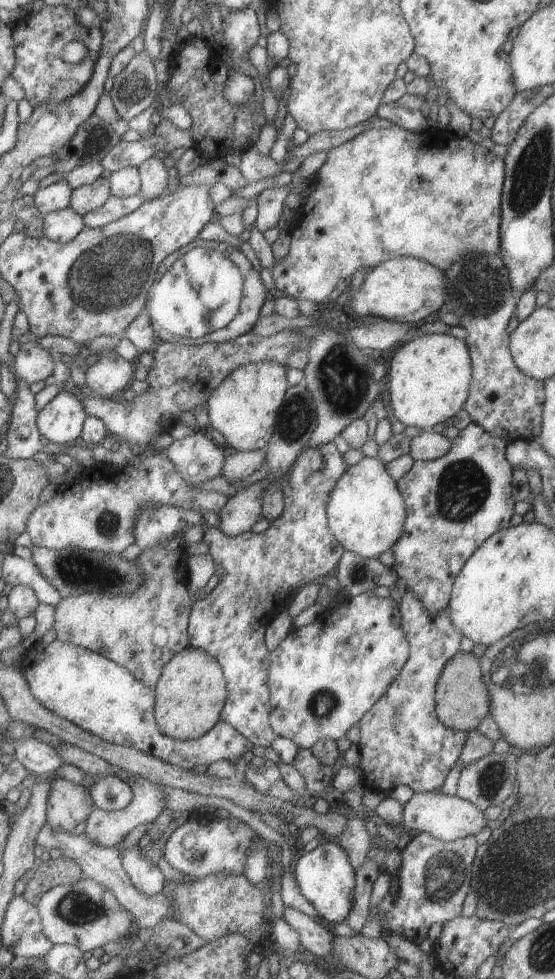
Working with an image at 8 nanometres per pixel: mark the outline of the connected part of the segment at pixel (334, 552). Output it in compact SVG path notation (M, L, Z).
M334 442L309 446L300 452L295 459L295 466L291 470L289 482L283 493L283 510L277 518L269 522L269 530L255 535L250 531L234 537L223 536L218 527L208 527L204 531L203 539L209 546L209 555L212 563L223 568L223 578L218 580L216 586L209 594L192 603L188 616L187 634L188 646L203 650L205 654L215 657L215 662L221 668L226 681L227 698L220 712L221 720L231 725L241 736L255 746L267 748L276 737L269 726L269 688L267 688L267 670L269 670L269 650L264 645L264 632L271 622L271 616L279 614L281 606L266 605L266 594L271 598L285 598L297 587L310 583L317 576L331 575L339 562L344 548L335 540L327 524L325 507L329 502L329 494L335 482L341 478L347 465L341 460L341 454L335 448Z

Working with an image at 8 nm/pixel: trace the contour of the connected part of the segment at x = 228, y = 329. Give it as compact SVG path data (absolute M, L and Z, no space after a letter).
M197 238L193 239L189 244L186 244L185 246L182 246L181 248L178 248L177 250L174 250L169 254L169 256L166 256L163 258L163 260L159 263L159 266L157 267L157 270L155 274L157 275L157 279L160 279L167 270L169 270L169 267L179 256L182 254L185 254L188 250L191 250L195 247L201 247L206 248L207 250L216 250L217 252L221 252L221 254L224 254L237 266L239 269L239 272L241 273L241 276L243 278L243 290L241 296L241 300L239 303L239 310L237 310L237 314L235 314L235 318L229 322L229 324L226 324L223 328L214 330L213 332L210 332L209 334L206 334L202 337L195 337L194 339L191 337L179 337L174 334L171 334L169 331L166 331L165 329L162 329L159 326L154 325L154 331L157 337L159 337L162 341L171 343L171 344L178 344L178 345L202 345L205 343L213 343L213 344L219 344L225 341L233 340L234 338L237 338L239 335L249 333L253 330L253 327L255 326L255 323L259 320L259 312L261 309L261 306L263 305L263 302L268 298L268 295L266 293L266 289L263 286L261 279L259 278L258 272L253 268L252 264L247 260L247 258L239 251L237 248L233 248L233 246L229 246L229 244L225 244L222 242L215 242L215 241L204 241L199 240Z

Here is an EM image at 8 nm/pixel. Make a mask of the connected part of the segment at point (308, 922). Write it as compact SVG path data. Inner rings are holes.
M290 906L283 908L281 918L297 933L300 949L314 958L331 954L333 935L327 928L323 928L315 917L309 917Z

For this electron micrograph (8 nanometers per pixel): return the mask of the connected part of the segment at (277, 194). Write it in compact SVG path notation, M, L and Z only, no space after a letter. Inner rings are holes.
M289 186L268 187L256 196L257 215L253 225L257 226L262 233L279 222L283 200L290 192Z

